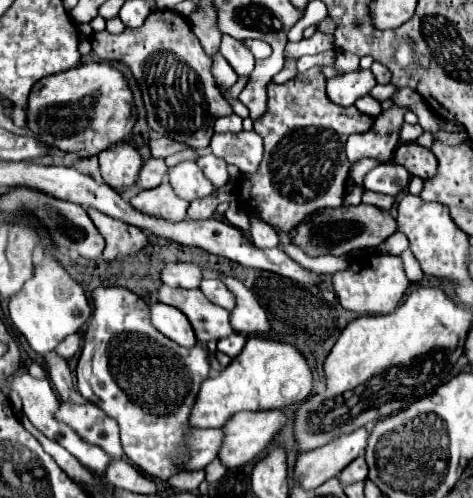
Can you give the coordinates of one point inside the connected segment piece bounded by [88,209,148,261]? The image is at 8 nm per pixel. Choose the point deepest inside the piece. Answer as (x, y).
(122, 240)

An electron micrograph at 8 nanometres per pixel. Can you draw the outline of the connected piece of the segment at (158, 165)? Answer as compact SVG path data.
M148 159L142 169L140 169L140 177L138 177L138 187L140 189L152 189L156 185L160 185L164 181L164 175L166 175L168 167L164 163L164 159Z

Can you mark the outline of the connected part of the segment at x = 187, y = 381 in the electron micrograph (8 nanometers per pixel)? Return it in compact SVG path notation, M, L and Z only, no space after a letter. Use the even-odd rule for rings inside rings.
M124 287L94 289L92 305L94 313L76 367L78 391L118 421L126 457L150 477L168 481L178 471L170 455L184 449L188 415L210 371L208 349L200 343L190 349L180 347L160 335L150 323L150 307Z

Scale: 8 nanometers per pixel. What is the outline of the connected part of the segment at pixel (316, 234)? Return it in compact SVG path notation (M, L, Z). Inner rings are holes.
M342 205L340 209L322 209L320 213L312 213L308 221L300 221L296 229L292 229L290 239L296 243L308 257L320 255L348 255L354 249L370 249L378 247L386 237L396 231L396 221L388 211L382 211L374 205Z

